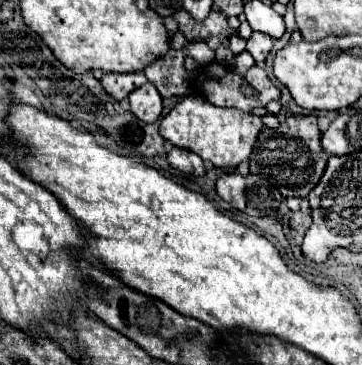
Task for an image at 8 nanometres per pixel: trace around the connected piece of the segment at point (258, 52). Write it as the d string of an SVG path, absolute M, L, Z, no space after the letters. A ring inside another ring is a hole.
M252 33L252 37L246 41L246 51L256 59L258 65L262 65L268 57L268 53L272 51L272 39L268 35L262 33Z

